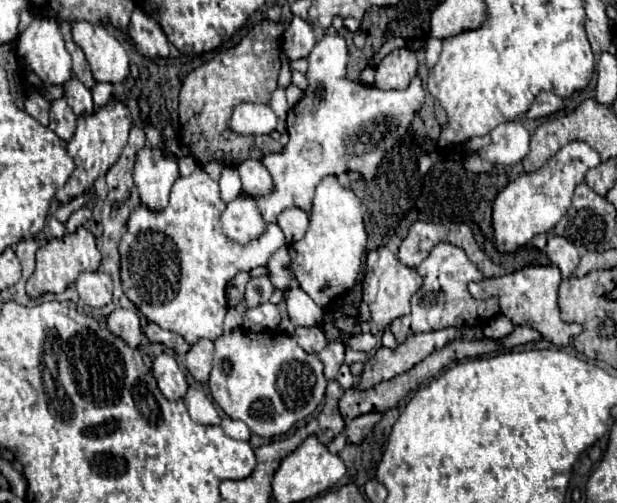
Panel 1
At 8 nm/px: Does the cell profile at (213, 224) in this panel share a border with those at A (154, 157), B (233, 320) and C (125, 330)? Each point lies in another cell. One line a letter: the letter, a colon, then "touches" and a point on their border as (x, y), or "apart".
A: touches (168, 199)
B: touches (223, 320)
C: touches (137, 311)

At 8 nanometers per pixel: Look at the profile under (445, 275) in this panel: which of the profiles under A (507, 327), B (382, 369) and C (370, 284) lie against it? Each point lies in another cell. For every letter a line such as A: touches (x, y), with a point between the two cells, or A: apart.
A: touches (491, 319)
B: touches (430, 330)
C: touches (411, 298)

